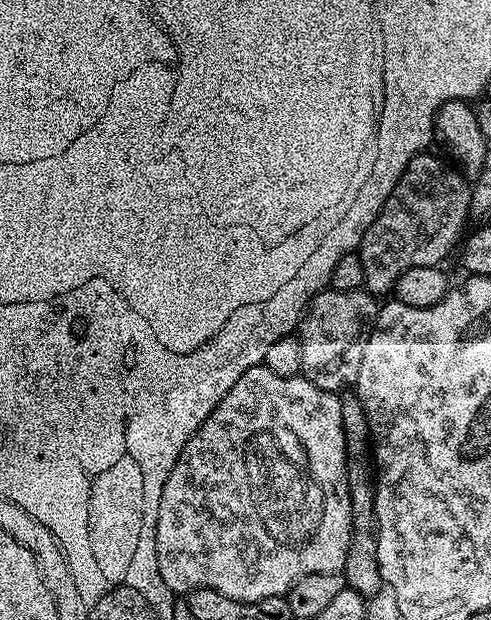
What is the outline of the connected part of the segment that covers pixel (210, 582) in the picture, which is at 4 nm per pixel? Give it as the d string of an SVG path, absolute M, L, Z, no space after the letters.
M263 364L246 370L246 374L230 386L222 402L214 406L210 418L206 418L190 442L186 442L178 462L174 462L174 470L170 470L166 478L166 486L162 486L156 523L158 574L162 574L162 582L166 582L173 594L209 588L226 594L226 598L257 604L262 598L287 597L294 582L306 578L306 574L330 574L343 569L346 550L350 550L352 541L352 514L346 514L346 508L338 508L334 500L328 502L328 524L322 524L320 534L308 546L308 538L320 518L320 492L288 462L278 462L278 452L268 434L282 434L282 430L288 428L300 436L314 462L320 458L322 462L330 462L330 428L320 436L316 418L330 414L330 410L336 412L341 403L337 393L314 386L304 375L282 378Z

